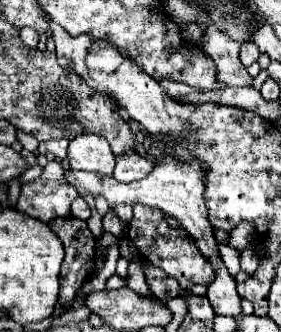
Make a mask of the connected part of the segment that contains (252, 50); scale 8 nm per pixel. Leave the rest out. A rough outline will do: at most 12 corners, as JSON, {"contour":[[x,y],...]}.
{"contour":[[242,43],[240,61],[250,67],[260,51],[254,43]]}

